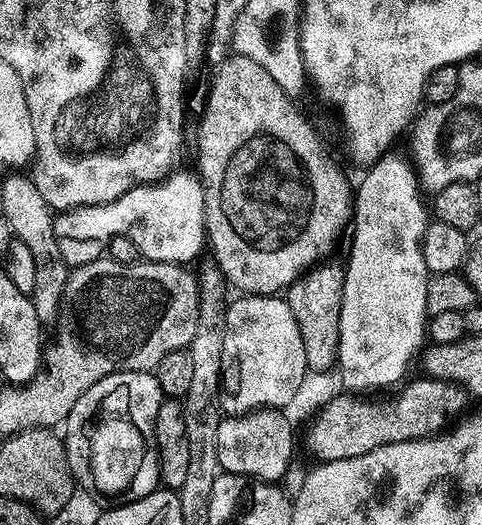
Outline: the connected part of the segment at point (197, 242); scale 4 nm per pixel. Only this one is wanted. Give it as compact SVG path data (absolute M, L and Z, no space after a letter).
M175 170L159 182L126 191L111 203L93 203L90 207L57 212L54 232L66 264L75 268L103 258L112 239L123 235L135 242L143 260L190 265L208 241L202 180L190 171Z

